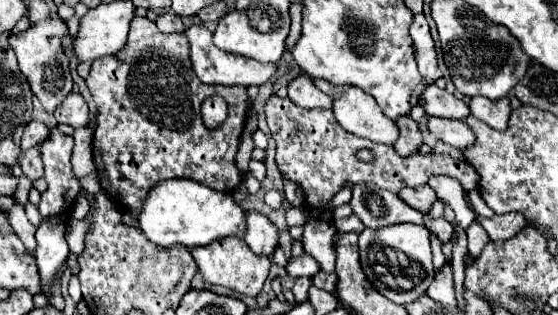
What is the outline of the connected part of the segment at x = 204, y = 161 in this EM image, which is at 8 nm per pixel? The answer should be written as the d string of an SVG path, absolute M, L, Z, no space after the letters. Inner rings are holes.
M135 17L133 23L131 23L131 31L129 31L129 39L127 39L127 45L119 51L119 53L113 53L113 55L103 55L103 57L97 57L93 61L93 67L91 67L91 73L89 77L85 79L87 81L87 87L93 95L93 101L97 105L97 127L95 127L95 133L93 133L93 161L95 161L95 167L97 167L97 175L99 175L99 183L101 187L105 189L105 193L117 201L125 211L129 211L127 215L131 219L137 221L139 217L139 211L143 209L143 203L147 199L147 193L159 183L159 181L167 181L167 179L193 179L197 183L203 183L207 187L213 187L215 191L235 191L241 187L243 183L243 173L237 169L235 165L235 153L237 153L237 147L239 147L239 137L241 137L241 131L243 131L243 125L245 125L245 115L247 115L247 107L249 107L249 95L247 95L247 87L241 87L241 85L235 85L235 87L223 87L223 85L207 85L207 83L201 83L195 75L195 71L191 69L191 59L189 59L189 43L187 43L187 37L183 33L171 33L171 35L165 35L157 29L157 25L153 21L149 21L147 17ZM211 95L221 95L225 101L227 101L227 119L215 127L215 129L209 129L207 125L203 125L203 119L201 119L201 103L205 97L211 97Z

